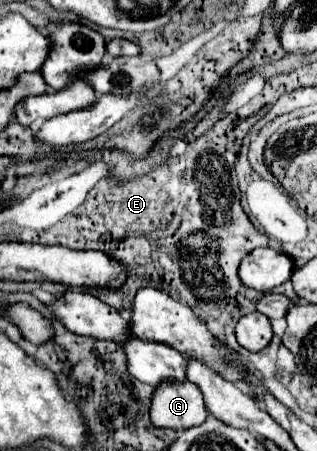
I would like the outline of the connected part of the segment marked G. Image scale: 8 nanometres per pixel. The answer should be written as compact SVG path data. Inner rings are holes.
M158 384L152 394L150 418L154 426L184 430L206 420L208 412L196 384Z

